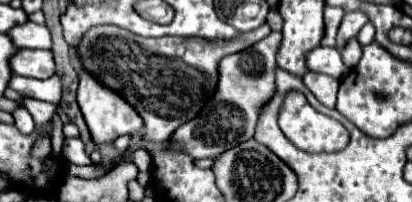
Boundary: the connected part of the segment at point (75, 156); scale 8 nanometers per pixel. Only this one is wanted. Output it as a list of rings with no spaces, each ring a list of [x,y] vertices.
[[[70,137],[64,141],[62,147],[62,157],[74,165],[92,165],[90,157],[84,153],[84,145],[78,137]]]

